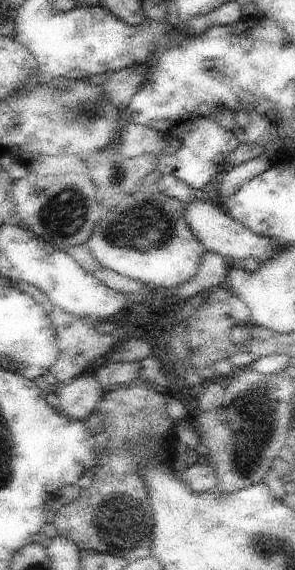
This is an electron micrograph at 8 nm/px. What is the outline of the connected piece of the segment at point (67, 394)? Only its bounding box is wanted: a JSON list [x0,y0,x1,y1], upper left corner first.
[56,374,103,422]

